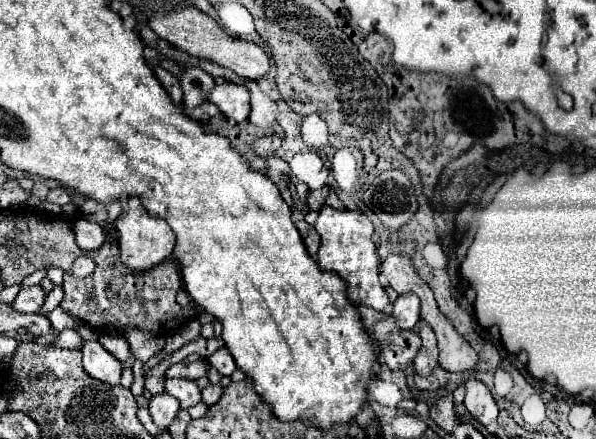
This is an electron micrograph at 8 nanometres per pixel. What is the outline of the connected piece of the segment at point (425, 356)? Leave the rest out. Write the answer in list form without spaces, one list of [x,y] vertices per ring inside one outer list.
[[[423,320],[417,322],[413,332],[419,334],[421,340],[423,340],[423,346],[421,346],[421,350],[419,350],[419,354],[415,356],[415,362],[413,362],[415,372],[419,376],[429,376],[431,370],[437,366],[437,338],[435,338],[433,330],[427,326],[427,322],[423,322]]]

